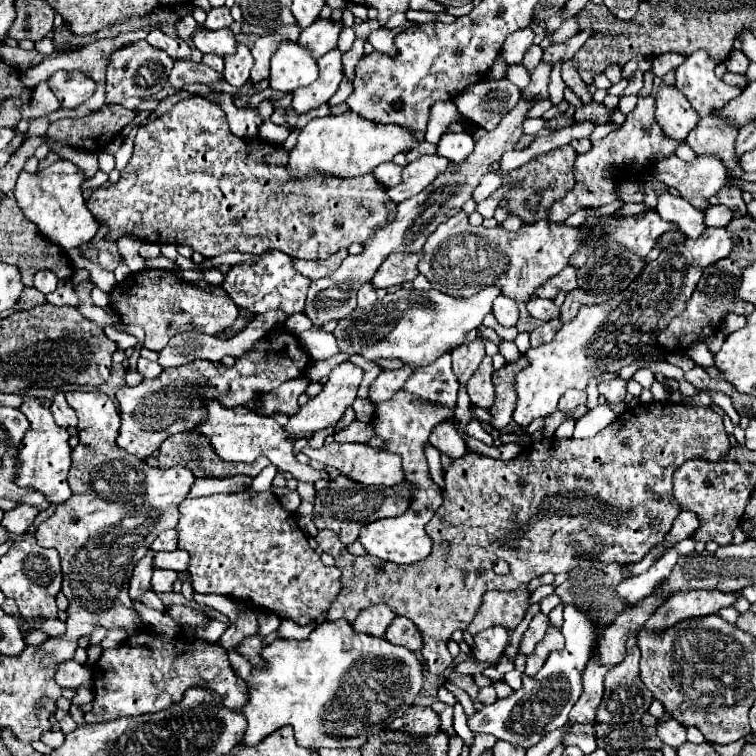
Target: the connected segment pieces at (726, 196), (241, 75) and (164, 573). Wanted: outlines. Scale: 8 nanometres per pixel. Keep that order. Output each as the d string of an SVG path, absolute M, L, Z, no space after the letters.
M726 183L726 185L720 189L720 193L710 199L710 203L712 203L712 205L722 203L722 205L730 207L734 219L740 219L740 217L746 217L746 215L748 215L748 213L746 213L746 203L744 203L744 199L742 199L742 191L740 191L738 187L730 185L730 183Z
M238 43L236 53L226 55L224 63L226 63L226 67L224 67L226 83L230 83L234 87L246 85L246 81L250 79L250 69L254 65L254 57L252 57L250 49L244 43Z
M154 569L154 575L152 575L152 589L156 593L166 593L166 591L172 591L172 583L176 581L178 573L176 571L170 571L170 569Z

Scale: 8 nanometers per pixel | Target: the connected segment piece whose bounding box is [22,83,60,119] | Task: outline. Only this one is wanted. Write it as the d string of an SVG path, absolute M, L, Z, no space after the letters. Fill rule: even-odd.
M40 83L32 93L32 101L22 107L22 117L28 117L28 119L44 117L46 113L56 111L56 109L60 109L60 103L54 97L54 93L50 91L50 85Z

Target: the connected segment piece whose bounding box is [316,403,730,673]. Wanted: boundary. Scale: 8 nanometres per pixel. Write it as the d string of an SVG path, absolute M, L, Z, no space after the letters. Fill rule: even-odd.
M652 403L652 405L644 405L640 407L638 415L628 409L624 415L620 415L612 425L608 425L606 429L602 429L598 435L590 437L590 439L542 439L538 443L530 443L526 445L518 457L510 459L510 461L502 461L502 459L492 459L492 457L482 457L482 455L476 455L476 453L466 453L462 459L454 459L452 465L448 467L446 475L444 475L444 491L442 491L442 497L444 497L444 503L442 507L436 511L436 515L430 519L430 523L426 525L426 533L430 535L430 539L434 541L434 551L430 557L418 561L418 563L410 563L406 567L402 565L394 565L394 563L386 563L382 559L374 559L370 555L364 555L364 557L354 557L346 551L346 547L340 543L338 535L334 531L328 531L328 529L322 529L318 531L316 535L316 541L320 545L322 551L330 553L336 561L336 567L342 571L342 591L338 593L338 599L330 605L330 609L326 611L328 619L330 621L338 621L338 619L346 619L346 621L354 621L358 617L360 611L376 605L376 603L386 603L396 615L404 615L408 617L410 621L416 623L416 627L420 629L422 637L424 637L424 647L422 647L422 659L426 661L426 669L430 673L442 673L450 663L452 663L452 655L450 651L446 649L446 643L448 639L452 637L452 633L456 629L464 631L470 621L474 619L478 607L480 607L480 601L482 601L482 595L486 591L492 591L492 589L504 589L504 591L516 591L518 587L530 583L534 577L540 577L544 573L568 573L572 571L576 565L578 565L578 559L580 557L588 557L588 559L600 559L604 563L638 563L658 541L662 541L666 537L666 533L670 531L672 527L672 521L676 519L676 515L680 513L680 507L672 495L672 473L688 459L692 457L704 457L704 459L710 459L710 461L718 461L722 459L722 455L730 449L730 441L728 441L728 435L724 431L724 423L722 423L722 417L712 413L710 409L706 407L686 407L686 405L678 405L678 403ZM572 533L578 533L580 539L572 539ZM496 559L504 559L508 561L510 565L510 573L500 577L494 573L492 569L492 563Z

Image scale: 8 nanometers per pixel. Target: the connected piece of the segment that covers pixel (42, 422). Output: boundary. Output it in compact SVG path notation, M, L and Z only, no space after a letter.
M24 397L24 403L20 411L26 415L30 421L30 429L24 435L20 443L20 471L16 483L20 487L34 487L36 491L42 491L50 503L62 503L70 497L70 485L66 483L66 475L70 469L70 445L68 445L68 431L64 427L58 427L52 413L40 405L38 399L34 397Z

